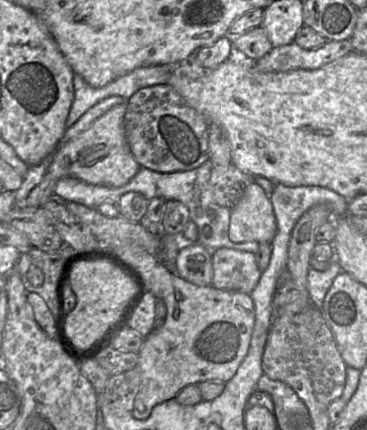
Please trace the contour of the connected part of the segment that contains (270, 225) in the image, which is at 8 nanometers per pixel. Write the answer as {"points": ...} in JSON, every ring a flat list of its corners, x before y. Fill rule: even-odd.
{"points":[[252,180,231,209,229,238,235,243,272,243,276,231,277,223,269,195]]}

